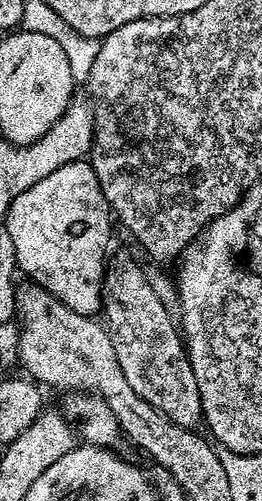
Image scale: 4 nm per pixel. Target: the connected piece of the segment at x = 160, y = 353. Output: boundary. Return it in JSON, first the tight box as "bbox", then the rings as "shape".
{"bbox":[102,254,204,428],"shape":[[[128,254],[111,255],[104,272],[104,293],[102,295],[102,318],[106,323],[108,332],[112,336],[114,354],[122,364],[122,374],[130,383],[130,388],[142,396],[162,416],[166,416],[175,426],[196,428],[201,425],[204,417],[202,400],[198,392],[198,380],[194,376],[194,368],[188,359],[188,351],[184,345],[181,331],[174,321],[174,314],[164,307],[162,299],[156,295],[154,287],[148,283],[144,270]]]}

